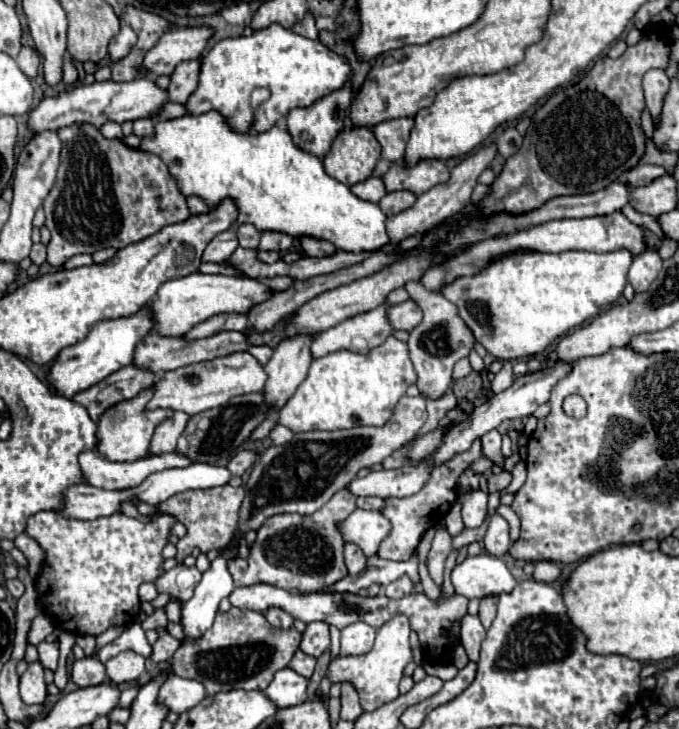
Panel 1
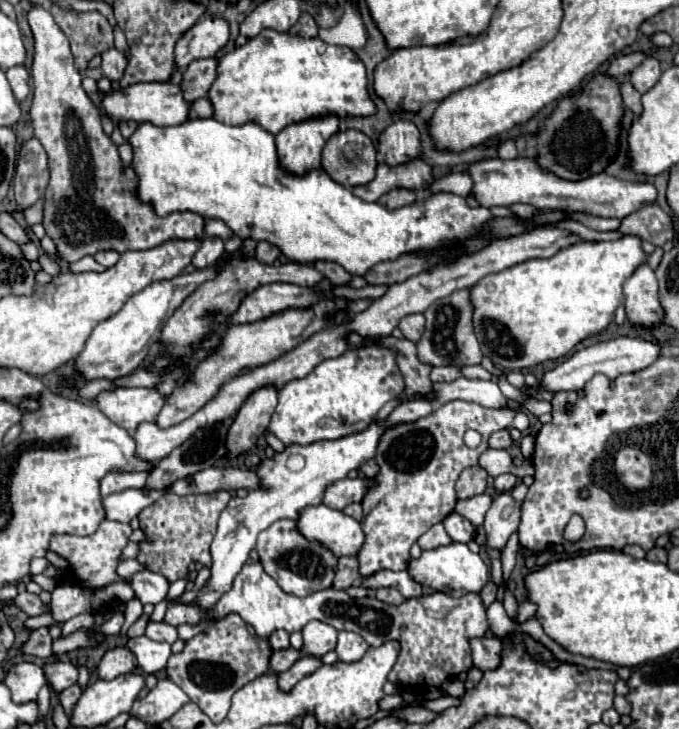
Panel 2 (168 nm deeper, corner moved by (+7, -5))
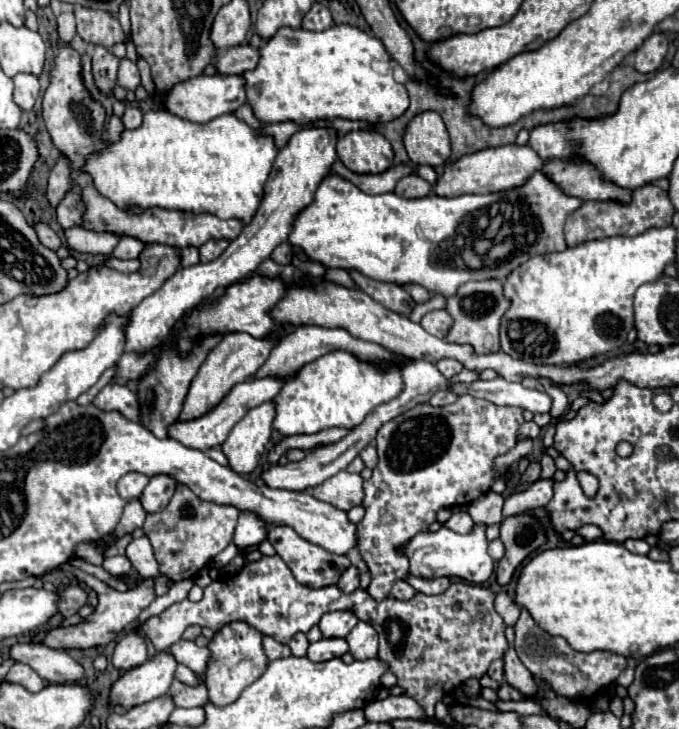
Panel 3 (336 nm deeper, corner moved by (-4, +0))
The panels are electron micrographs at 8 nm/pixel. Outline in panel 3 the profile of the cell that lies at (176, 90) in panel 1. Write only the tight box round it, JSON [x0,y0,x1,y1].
[214,45,258,75]

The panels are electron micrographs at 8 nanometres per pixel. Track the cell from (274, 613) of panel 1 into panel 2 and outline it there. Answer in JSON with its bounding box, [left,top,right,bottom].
[269,630,289,650]

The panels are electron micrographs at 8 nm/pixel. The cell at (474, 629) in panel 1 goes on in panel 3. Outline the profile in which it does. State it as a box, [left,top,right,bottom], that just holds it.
[502,647,538,695]

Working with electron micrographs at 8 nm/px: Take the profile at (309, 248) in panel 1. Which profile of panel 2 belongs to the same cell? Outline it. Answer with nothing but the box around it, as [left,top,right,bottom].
[315,262,351,284]

